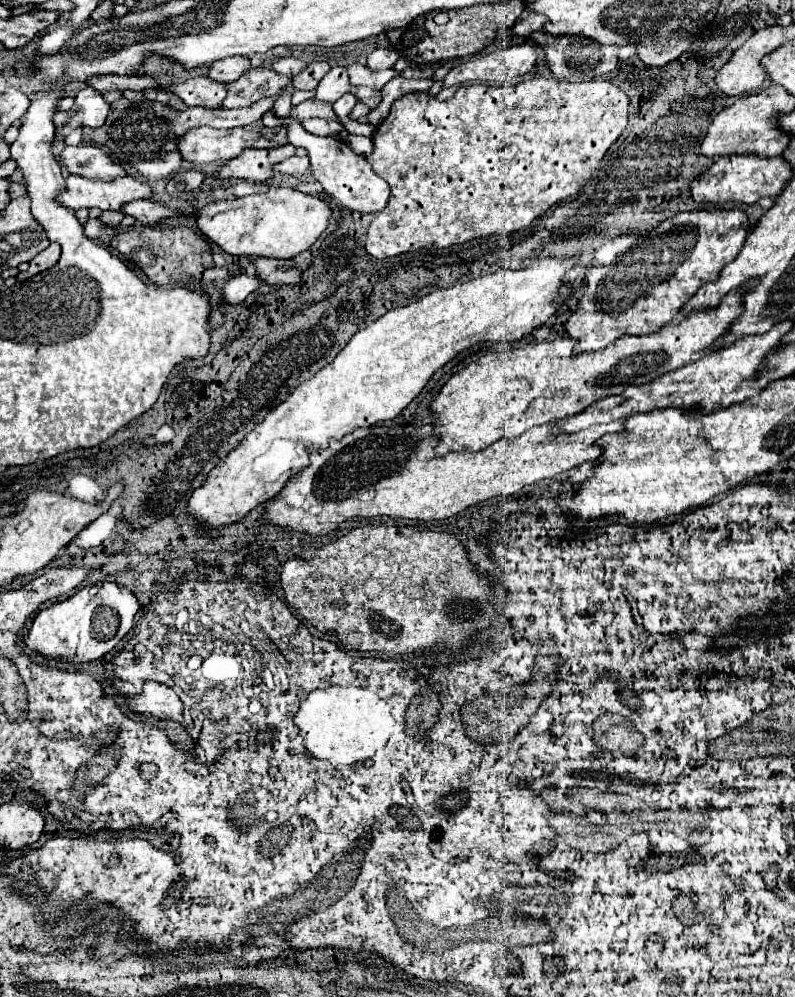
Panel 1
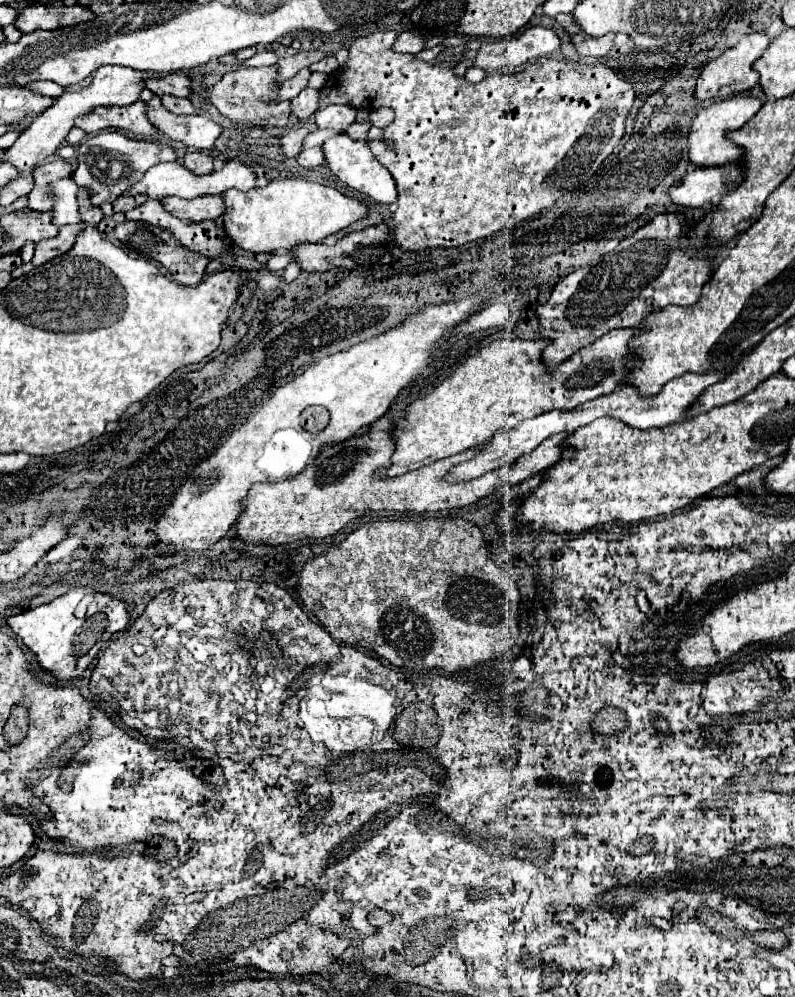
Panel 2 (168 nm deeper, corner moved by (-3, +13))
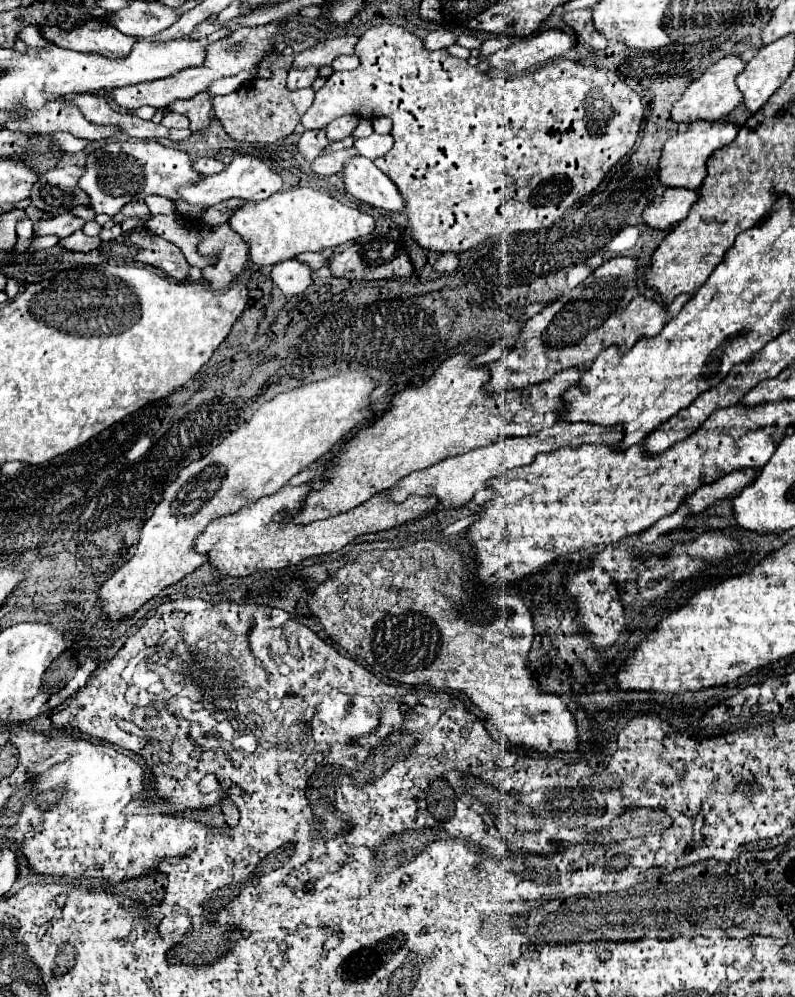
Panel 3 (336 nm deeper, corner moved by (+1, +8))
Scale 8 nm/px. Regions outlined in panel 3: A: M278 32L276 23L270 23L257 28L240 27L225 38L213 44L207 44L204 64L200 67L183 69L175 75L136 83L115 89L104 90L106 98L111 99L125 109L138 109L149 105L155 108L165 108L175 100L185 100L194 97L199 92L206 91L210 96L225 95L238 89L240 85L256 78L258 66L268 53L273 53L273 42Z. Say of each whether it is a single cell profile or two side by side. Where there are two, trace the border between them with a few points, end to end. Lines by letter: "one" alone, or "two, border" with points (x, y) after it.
A: two, border (257, 67), (252, 66), (236, 75), (217, 79), (206, 90)

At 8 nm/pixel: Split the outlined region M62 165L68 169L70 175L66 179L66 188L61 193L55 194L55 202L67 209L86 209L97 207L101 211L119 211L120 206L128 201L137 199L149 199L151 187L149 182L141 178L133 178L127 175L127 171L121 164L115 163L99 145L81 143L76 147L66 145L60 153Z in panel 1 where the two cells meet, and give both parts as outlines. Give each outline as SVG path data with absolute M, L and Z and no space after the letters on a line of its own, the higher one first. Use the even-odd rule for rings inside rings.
M81 143L76 147L66 145L60 153L62 165L70 174L103 178L105 181L118 176L127 176L121 164L115 163L99 145Z
M70 174L66 182L66 188L55 194L55 202L67 209L97 207L103 212L119 211L123 203L151 197L149 182L128 175L105 181L103 178Z

